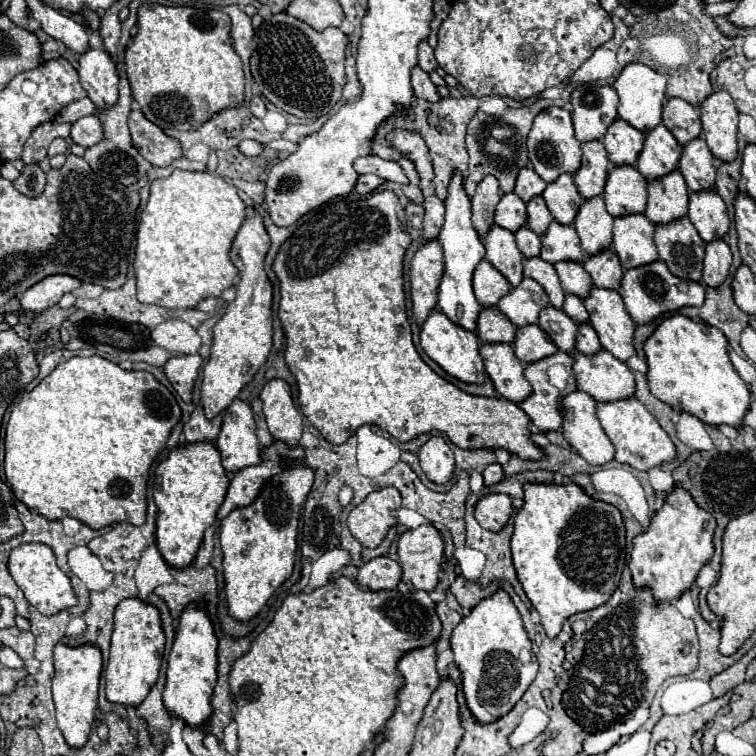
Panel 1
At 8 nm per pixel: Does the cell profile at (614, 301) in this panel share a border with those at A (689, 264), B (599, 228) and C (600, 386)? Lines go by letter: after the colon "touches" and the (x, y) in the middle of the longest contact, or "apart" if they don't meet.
A: apart
B: apart
C: touches (613, 355)

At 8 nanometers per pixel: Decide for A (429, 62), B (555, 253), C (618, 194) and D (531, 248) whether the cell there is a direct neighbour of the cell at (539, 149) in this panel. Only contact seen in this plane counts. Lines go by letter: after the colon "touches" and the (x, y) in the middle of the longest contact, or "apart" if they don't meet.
A: apart
B: apart
C: apart
D: apart

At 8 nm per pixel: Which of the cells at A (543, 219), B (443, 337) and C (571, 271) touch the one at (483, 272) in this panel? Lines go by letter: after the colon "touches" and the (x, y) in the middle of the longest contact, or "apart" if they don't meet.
A: apart
B: apart
C: apart

